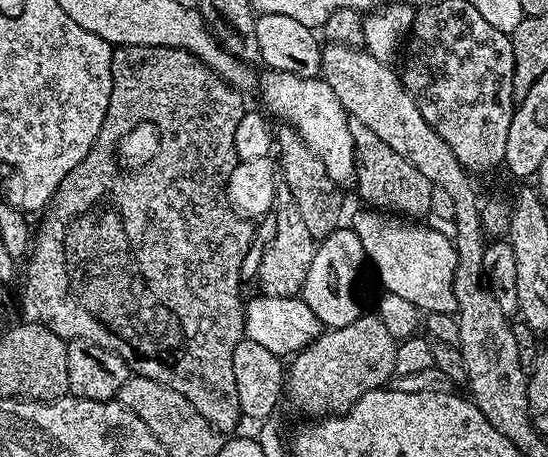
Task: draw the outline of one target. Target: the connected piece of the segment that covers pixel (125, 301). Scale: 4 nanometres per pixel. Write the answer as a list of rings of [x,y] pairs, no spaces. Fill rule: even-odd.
[[[122,44],[120,46],[114,47],[113,57],[111,58],[111,78],[113,79],[113,89],[111,90],[111,102],[107,106],[107,114],[105,115],[105,121],[103,126],[99,130],[99,138],[93,143],[93,149],[87,154],[87,158],[83,158],[83,162],[79,162],[79,166],[75,166],[75,170],[71,170],[67,174],[67,178],[63,178],[63,182],[57,187],[57,193],[54,194],[53,199],[49,201],[47,207],[44,209],[43,215],[40,217],[41,229],[36,229],[35,239],[31,244],[31,251],[28,253],[27,261],[29,260],[29,265],[23,268],[23,278],[25,274],[25,290],[21,294],[21,304],[25,307],[25,312],[30,321],[46,324],[49,329],[55,334],[59,334],[67,342],[71,340],[86,340],[87,342],[95,342],[95,346],[103,346],[107,350],[111,350],[115,354],[119,354],[119,358],[123,358],[123,362],[127,362],[130,373],[142,376],[143,378],[151,378],[155,382],[159,382],[163,386],[167,386],[171,390],[175,390],[179,394],[183,394],[183,398],[187,398],[187,402],[191,402],[191,406],[195,406],[195,410],[199,410],[199,414],[203,414],[203,418],[207,418],[207,422],[211,427],[217,429],[218,432],[222,434],[233,434],[238,431],[237,423],[243,420],[243,415],[240,410],[239,395],[236,390],[235,382],[235,371],[232,365],[232,359],[235,353],[235,346],[239,345],[241,340],[246,338],[245,335],[245,306],[246,301],[241,300],[241,267],[245,264],[245,255],[251,252],[253,248],[253,233],[255,231],[255,224],[252,219],[246,218],[233,209],[232,204],[229,203],[229,197],[227,195],[227,189],[229,186],[229,175],[231,170],[235,170],[238,159],[237,154],[231,154],[229,150],[223,150],[219,152],[221,156],[217,156],[217,160],[213,162],[221,162],[221,166],[217,164],[217,170],[205,170],[205,166],[197,166],[195,160],[191,160],[191,156],[187,156],[183,152],[183,138],[181,138],[181,126],[183,126],[183,112],[185,112],[185,102],[189,102],[189,98],[185,100],[185,88],[189,90],[191,86],[205,86],[205,84],[213,84],[213,78],[211,78],[212,70],[206,66],[206,64],[199,58],[195,58],[187,50],[179,50],[178,48],[164,48],[163,46],[131,46],[130,44]],[[140,124],[156,124],[157,134],[158,134],[158,150],[157,153],[149,162],[141,165],[140,168],[136,170],[125,170],[127,172],[121,172],[122,165],[119,163],[119,145],[125,135],[128,134],[133,128],[139,126]]]

